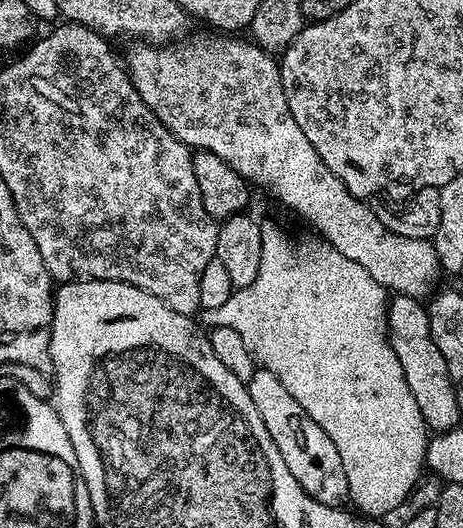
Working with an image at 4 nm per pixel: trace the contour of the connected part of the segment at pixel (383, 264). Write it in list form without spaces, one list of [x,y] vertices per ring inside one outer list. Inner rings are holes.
[[[217,34],[209,35],[213,36],[193,36],[190,40],[182,39],[180,42],[169,42],[161,47],[148,42],[133,42],[129,48],[129,53],[124,53],[123,63],[135,90],[139,90],[139,98],[143,98],[143,102],[147,102],[147,106],[157,115],[159,122],[163,122],[163,126],[167,126],[167,130],[171,134],[175,134],[175,138],[182,140],[190,150],[219,154],[219,158],[223,158],[223,162],[227,162],[227,166],[231,166],[231,170],[235,170],[247,182],[252,182],[254,185],[256,185],[255,183],[265,184],[266,190],[283,207],[290,208],[297,216],[302,216],[318,232],[315,232],[316,235],[324,243],[330,244],[335,250],[339,250],[339,254],[343,254],[343,258],[351,258],[351,262],[359,262],[359,266],[363,266],[363,270],[367,270],[367,274],[371,274],[371,278],[375,278],[375,282],[379,282],[390,293],[399,296],[411,296],[420,300],[424,299],[432,291],[433,282],[439,274],[441,275],[438,255],[435,254],[432,241],[403,238],[392,232],[385,226],[384,219],[380,215],[376,216],[371,209],[365,208],[366,201],[364,199],[353,196],[347,190],[347,186],[343,186],[343,182],[339,182],[339,178],[335,178],[335,174],[331,174],[331,170],[327,170],[327,166],[323,166],[323,158],[319,158],[319,154],[315,154],[315,148],[311,146],[311,142],[307,142],[307,136],[303,134],[303,130],[299,130],[299,122],[295,122],[295,118],[291,118],[291,106],[287,106],[287,94],[283,90],[283,82],[281,81],[281,65],[270,53],[263,51],[259,45],[250,42],[248,39],[245,41],[237,40],[241,38],[222,38]]]

